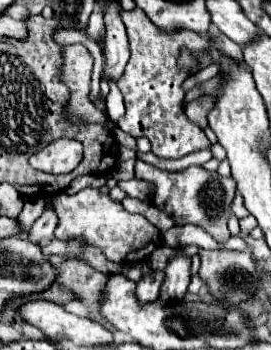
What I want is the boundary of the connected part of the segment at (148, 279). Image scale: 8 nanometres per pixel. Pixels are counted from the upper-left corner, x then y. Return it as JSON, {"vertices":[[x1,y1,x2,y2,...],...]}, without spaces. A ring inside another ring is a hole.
{"vertices":[[154,272,150,276,144,276,140,282,136,282,136,298,140,304,148,304,158,300,158,290,162,284,162,272]]}

